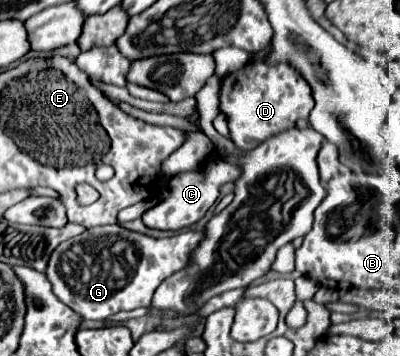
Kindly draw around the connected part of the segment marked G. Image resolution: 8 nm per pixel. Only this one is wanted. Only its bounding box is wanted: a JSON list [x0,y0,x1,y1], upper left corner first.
[46,224,204,320]

